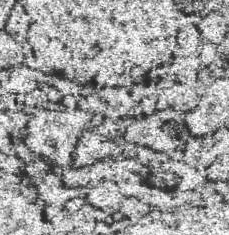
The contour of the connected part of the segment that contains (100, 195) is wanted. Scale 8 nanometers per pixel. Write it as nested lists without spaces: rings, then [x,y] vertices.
[[[101,180],[97,182],[95,186],[91,186],[89,190],[83,192],[85,198],[101,212],[105,212],[107,216],[115,214],[119,210],[119,200],[121,200],[121,194],[119,194],[119,188],[111,182],[111,180]]]

